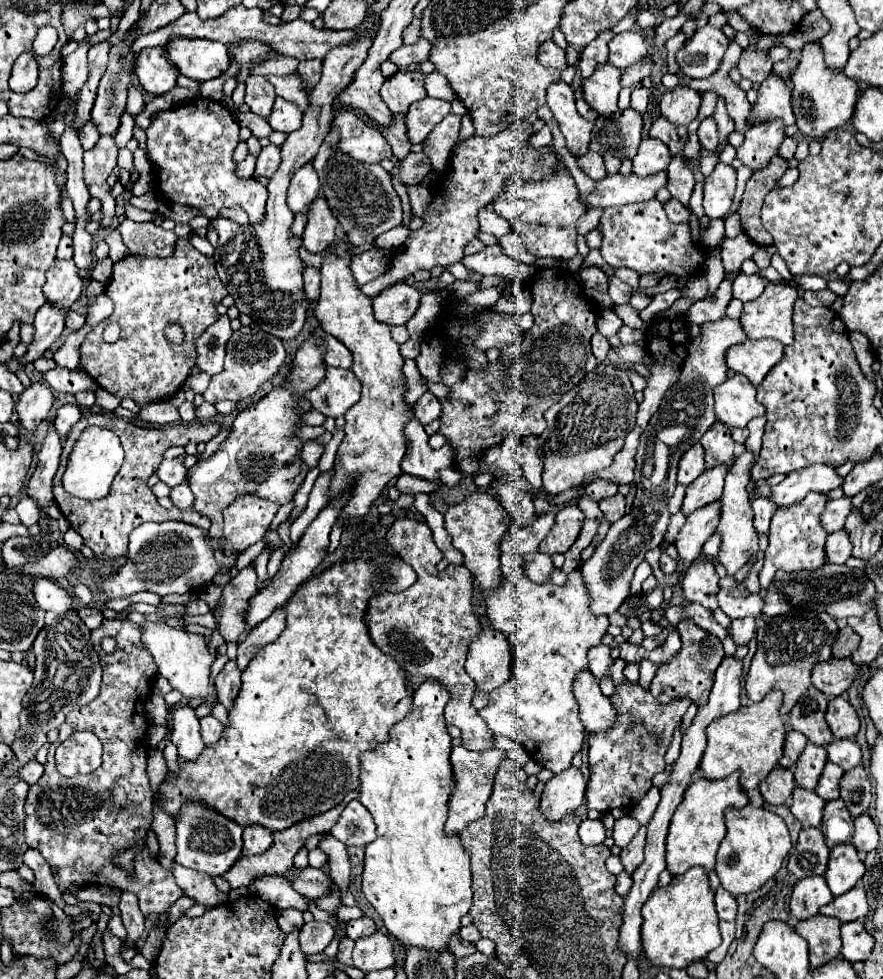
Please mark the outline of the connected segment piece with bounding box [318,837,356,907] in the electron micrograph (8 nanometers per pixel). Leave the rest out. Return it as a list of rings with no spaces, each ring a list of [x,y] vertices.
[[[326,837],[324,841],[320,841],[318,845],[326,855],[328,855],[328,869],[334,877],[334,881],[338,883],[340,889],[340,898],[345,906],[356,906],[356,901],[348,892],[350,883],[350,859],[348,859],[348,851],[346,847],[334,839],[334,837]]]

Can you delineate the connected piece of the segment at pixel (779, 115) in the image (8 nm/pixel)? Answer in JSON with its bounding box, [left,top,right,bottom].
[750,73,796,126]

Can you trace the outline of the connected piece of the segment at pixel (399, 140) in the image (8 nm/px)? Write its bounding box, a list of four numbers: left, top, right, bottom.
[384,115,412,159]

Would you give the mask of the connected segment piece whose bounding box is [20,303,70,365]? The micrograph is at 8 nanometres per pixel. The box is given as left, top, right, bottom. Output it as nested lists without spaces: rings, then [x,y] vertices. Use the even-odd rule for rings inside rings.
[[[42,305],[36,313],[34,319],[34,343],[28,345],[28,353],[26,357],[22,357],[20,361],[26,365],[30,361],[36,361],[38,357],[44,355],[46,349],[52,347],[52,343],[58,339],[58,335],[64,331],[64,315],[68,315],[68,309],[56,309],[56,305]]]

